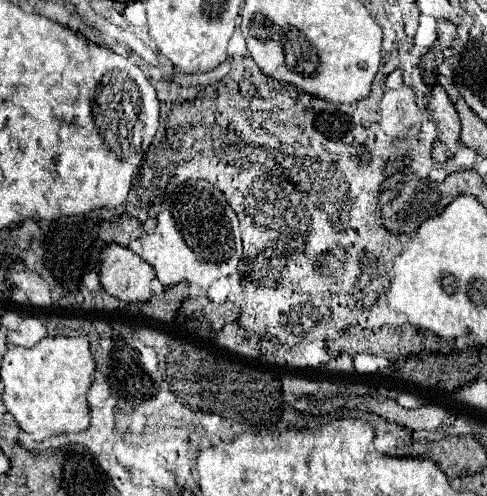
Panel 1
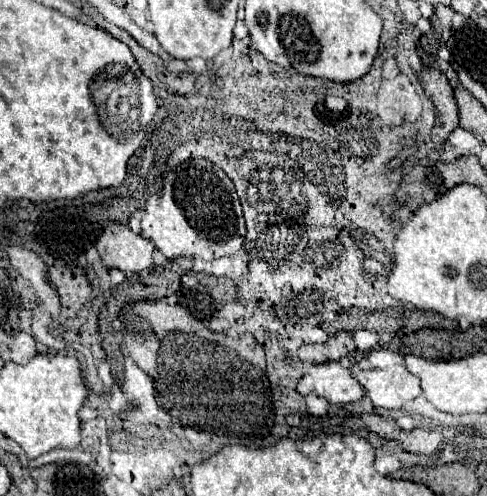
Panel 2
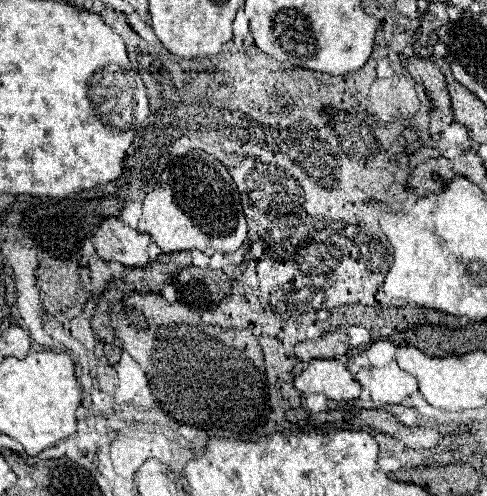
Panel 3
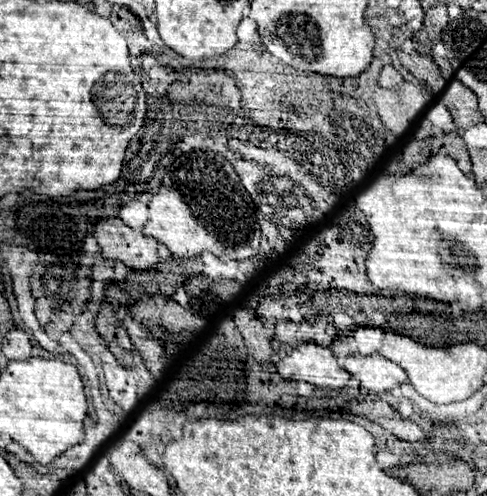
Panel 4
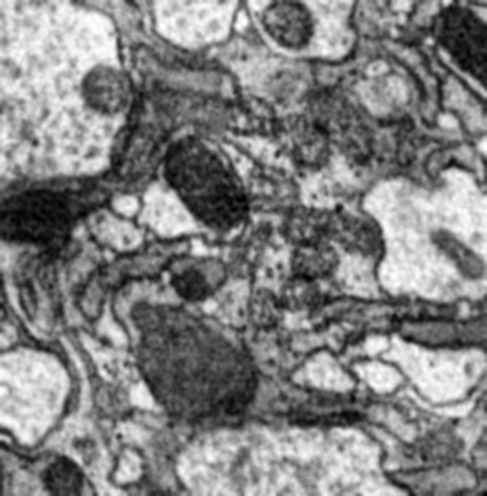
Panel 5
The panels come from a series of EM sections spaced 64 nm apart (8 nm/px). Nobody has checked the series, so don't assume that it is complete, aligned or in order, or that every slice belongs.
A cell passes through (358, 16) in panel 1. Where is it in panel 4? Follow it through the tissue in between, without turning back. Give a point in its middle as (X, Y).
(311, 1)

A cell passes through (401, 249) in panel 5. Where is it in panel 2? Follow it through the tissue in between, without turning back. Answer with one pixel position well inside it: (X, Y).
(458, 256)

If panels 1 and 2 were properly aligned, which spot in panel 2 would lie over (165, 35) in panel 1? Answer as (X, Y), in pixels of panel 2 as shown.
(166, 30)

